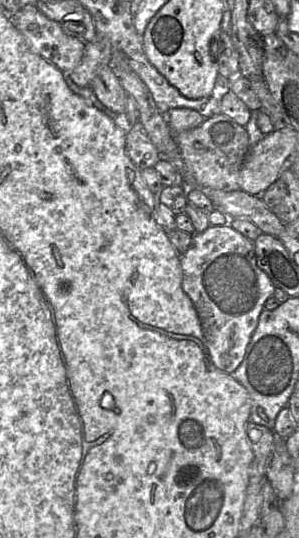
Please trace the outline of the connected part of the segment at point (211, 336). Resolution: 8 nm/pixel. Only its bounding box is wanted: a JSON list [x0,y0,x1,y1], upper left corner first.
[181,223,276,373]

